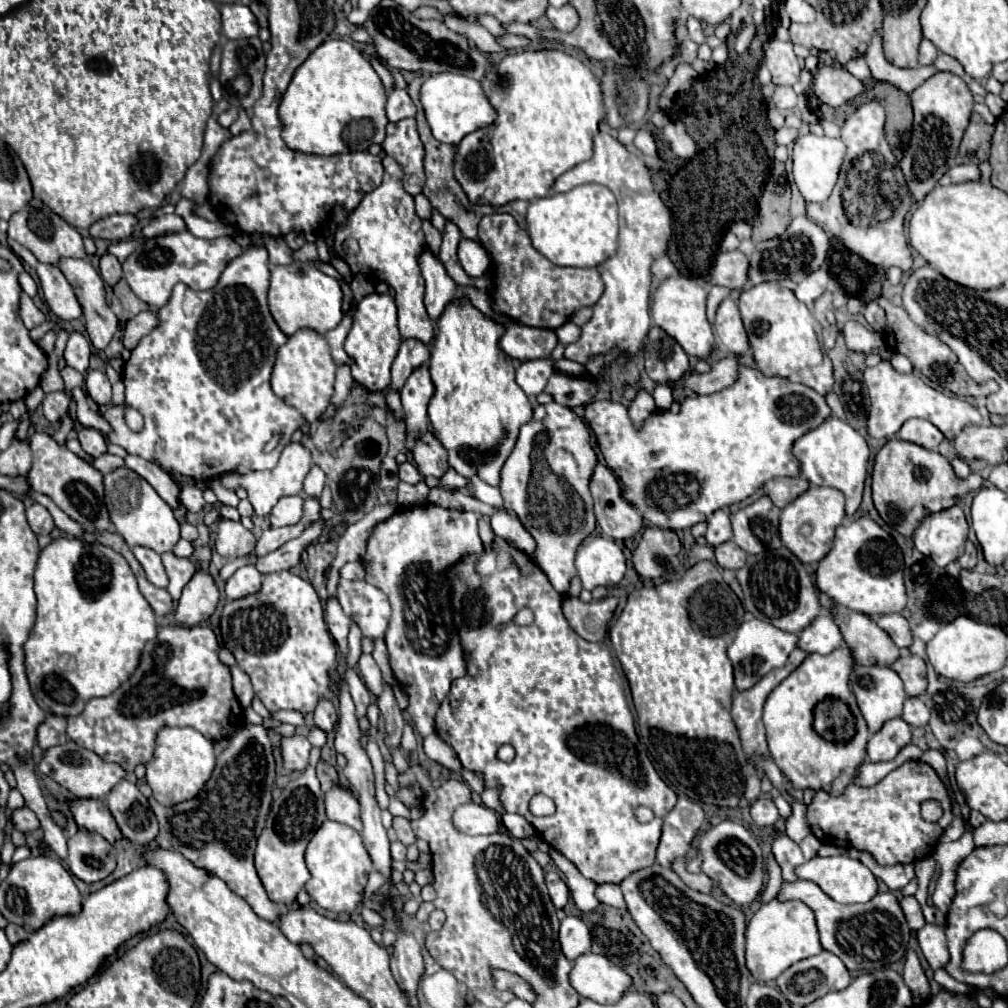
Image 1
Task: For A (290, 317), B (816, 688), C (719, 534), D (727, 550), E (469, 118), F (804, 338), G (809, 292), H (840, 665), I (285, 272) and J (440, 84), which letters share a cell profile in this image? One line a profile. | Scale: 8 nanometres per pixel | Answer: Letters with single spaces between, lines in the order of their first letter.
A I
B H
C
D
E J
F
G

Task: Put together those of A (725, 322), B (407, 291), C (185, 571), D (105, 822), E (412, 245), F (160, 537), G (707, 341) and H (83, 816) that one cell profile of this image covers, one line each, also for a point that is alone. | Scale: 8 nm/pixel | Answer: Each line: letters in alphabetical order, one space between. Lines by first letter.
A
B E
C
D H
F
G

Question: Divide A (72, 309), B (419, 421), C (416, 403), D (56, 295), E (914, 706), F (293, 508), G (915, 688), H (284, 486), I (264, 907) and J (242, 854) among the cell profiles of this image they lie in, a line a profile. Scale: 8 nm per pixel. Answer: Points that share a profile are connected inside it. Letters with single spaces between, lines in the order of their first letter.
A D
B C
E
F
G
H
I J

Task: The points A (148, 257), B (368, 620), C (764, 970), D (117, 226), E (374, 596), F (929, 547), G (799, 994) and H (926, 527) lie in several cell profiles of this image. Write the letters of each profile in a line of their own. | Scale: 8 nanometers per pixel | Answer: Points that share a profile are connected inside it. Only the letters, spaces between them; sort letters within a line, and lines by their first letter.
A
B E
C
D
F H
G

